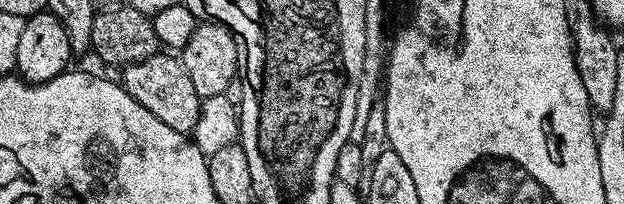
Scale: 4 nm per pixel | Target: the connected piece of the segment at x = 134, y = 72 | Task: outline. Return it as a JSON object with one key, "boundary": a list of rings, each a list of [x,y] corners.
{"boundary":[[[157,53],[146,61],[123,68],[122,86],[130,97],[137,99],[139,105],[148,109],[150,113],[154,113],[158,121],[170,125],[170,129],[178,133],[188,135],[194,129],[194,125],[198,125],[202,100],[198,97],[198,92],[194,90],[190,73],[186,73],[183,62],[172,55],[175,54]]]}

